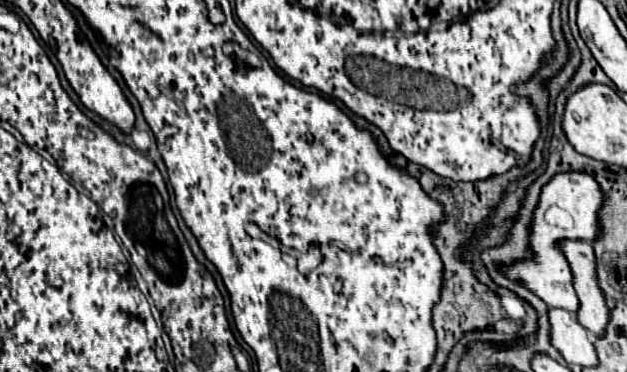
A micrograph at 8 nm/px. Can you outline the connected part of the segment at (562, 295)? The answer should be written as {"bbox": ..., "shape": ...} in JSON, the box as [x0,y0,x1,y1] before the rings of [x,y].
{"bbox":[505,172,605,312],"shape":[[[567,172],[557,174],[551,182],[541,190],[539,206],[535,208],[533,218],[533,260],[523,260],[521,264],[513,264],[513,268],[505,268],[505,274],[513,280],[519,280],[529,290],[533,290],[541,300],[545,300],[551,308],[563,308],[567,312],[577,312],[577,294],[573,288],[573,272],[565,254],[557,244],[561,240],[585,240],[595,242],[601,234],[599,210],[605,202],[605,194],[601,186],[585,172]]]}

